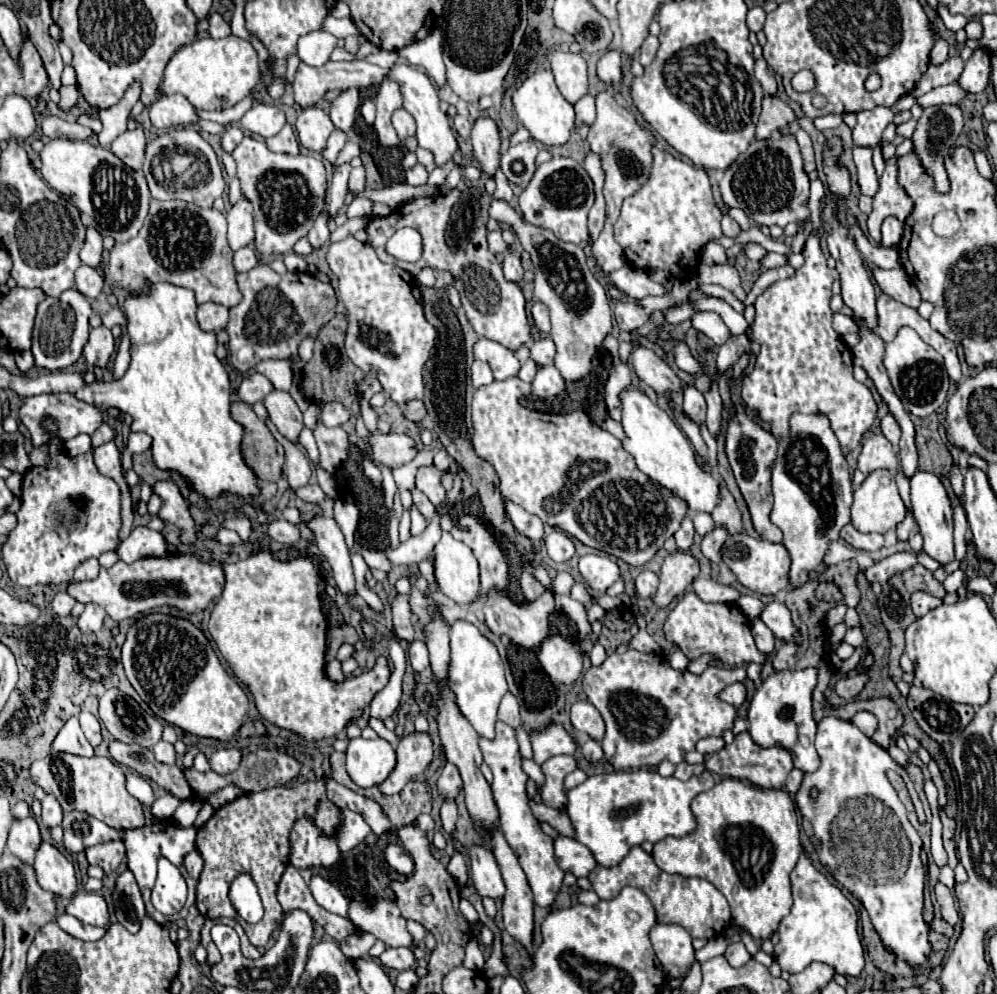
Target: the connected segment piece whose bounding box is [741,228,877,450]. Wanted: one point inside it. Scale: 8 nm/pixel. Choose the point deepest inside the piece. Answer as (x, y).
(803, 365)

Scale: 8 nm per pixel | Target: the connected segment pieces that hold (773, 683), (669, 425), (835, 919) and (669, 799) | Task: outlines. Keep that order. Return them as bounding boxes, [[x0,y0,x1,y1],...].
[[749,668,819,772],[621,390,721,514],[775,850,865,978],[565,770,715,868]]

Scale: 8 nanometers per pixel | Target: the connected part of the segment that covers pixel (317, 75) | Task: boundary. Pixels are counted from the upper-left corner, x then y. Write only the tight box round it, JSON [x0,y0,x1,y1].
[291,60,389,108]

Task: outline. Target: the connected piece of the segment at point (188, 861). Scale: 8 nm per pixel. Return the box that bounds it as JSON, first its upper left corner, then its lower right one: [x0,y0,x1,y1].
[185,850,203,878]

